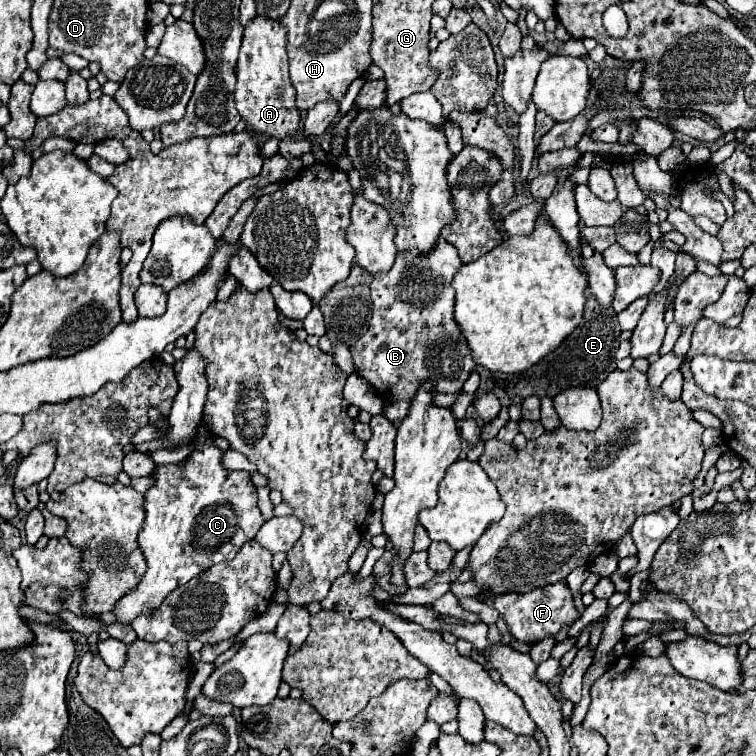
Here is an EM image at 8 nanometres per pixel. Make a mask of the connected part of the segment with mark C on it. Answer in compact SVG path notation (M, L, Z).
M202 422L198 426L198 432L194 434L194 444L198 448L192 450L190 460L186 466L178 464L166 464L158 466L154 472L156 484L144 494L146 498L146 520L138 536L138 546L144 554L146 560L146 572L142 580L132 588L126 596L122 596L112 614L116 616L116 624L130 626L134 618L140 614L154 614L156 606L162 604L162 600L178 586L188 582L190 578L202 574L210 566L218 562L226 562L238 554L238 550L244 546L244 542L250 542L250 538L256 536L260 526L264 524L264 518L256 506L256 494L254 494L254 484L250 482L250 476L246 472L228 472L220 464L222 450L218 450L208 438L208 428Z

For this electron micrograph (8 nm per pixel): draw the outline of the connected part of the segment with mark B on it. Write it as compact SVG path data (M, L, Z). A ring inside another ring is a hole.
M442 240L434 246L434 250L426 256L416 256L416 252L406 250L396 256L394 266L386 274L374 276L370 290L372 290L372 320L368 326L368 332L350 346L356 372L368 380L382 400L396 402L396 400L410 400L418 388L420 382L432 378L434 380L434 392L460 392L462 384L474 370L474 360L470 354L470 348L454 322L454 290L450 286L454 272L462 266L462 260L456 252L456 248Z

